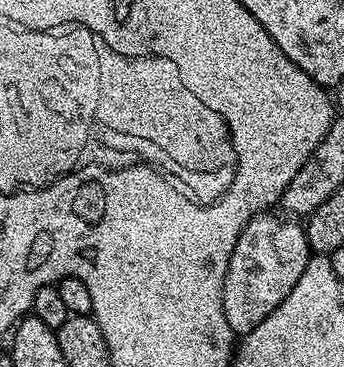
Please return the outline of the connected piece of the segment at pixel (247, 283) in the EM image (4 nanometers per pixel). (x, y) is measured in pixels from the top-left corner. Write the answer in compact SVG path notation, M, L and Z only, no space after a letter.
M260 211L245 223L223 280L225 319L229 319L229 327L236 335L253 331L283 302L313 256L304 226L298 220L271 212L275 211Z

